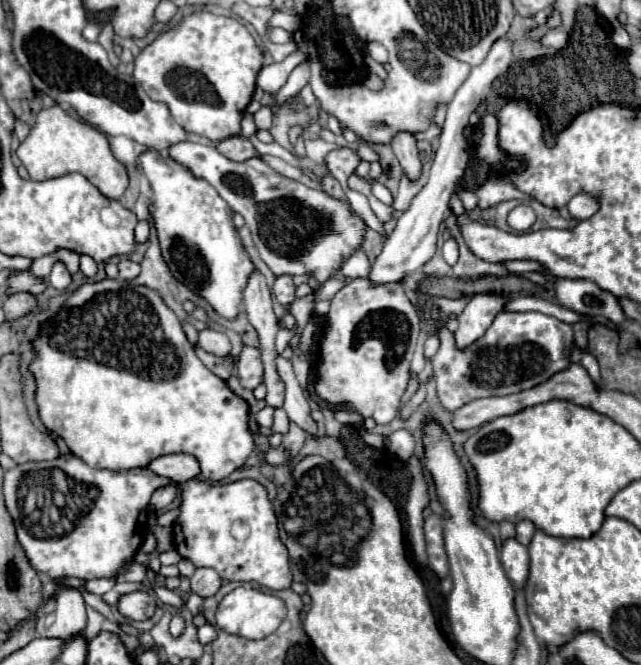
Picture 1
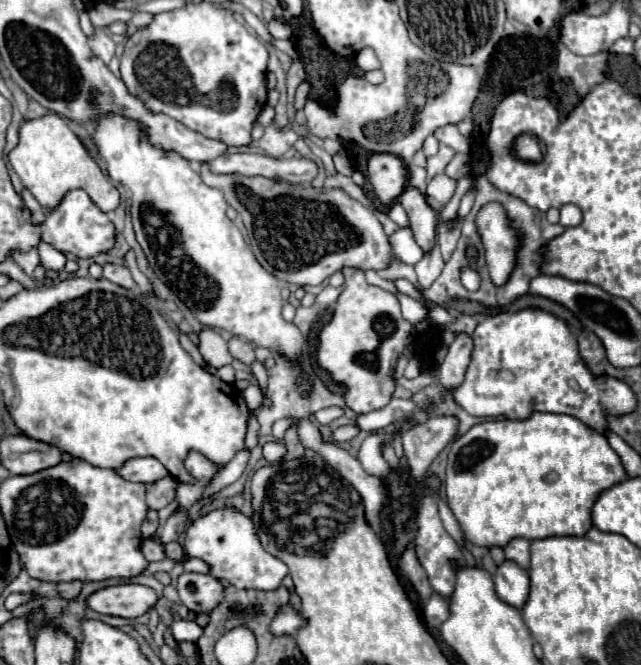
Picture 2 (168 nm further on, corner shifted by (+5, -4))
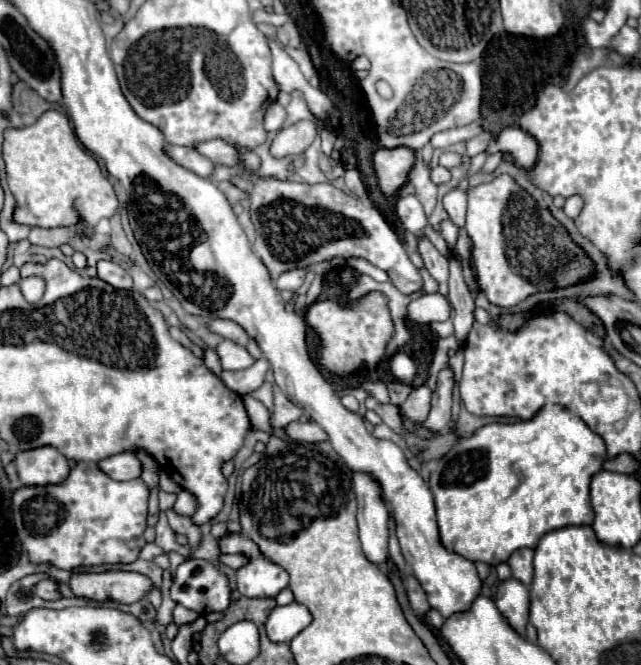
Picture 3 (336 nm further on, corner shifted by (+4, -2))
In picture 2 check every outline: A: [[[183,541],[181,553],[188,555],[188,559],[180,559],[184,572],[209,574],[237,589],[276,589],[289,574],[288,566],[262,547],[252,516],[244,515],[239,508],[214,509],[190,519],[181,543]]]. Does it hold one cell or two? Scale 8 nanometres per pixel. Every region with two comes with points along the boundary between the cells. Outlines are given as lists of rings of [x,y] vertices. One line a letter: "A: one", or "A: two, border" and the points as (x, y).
A: two, border (188, 558), (190, 556), (199, 558), (207, 566), (209, 573)

